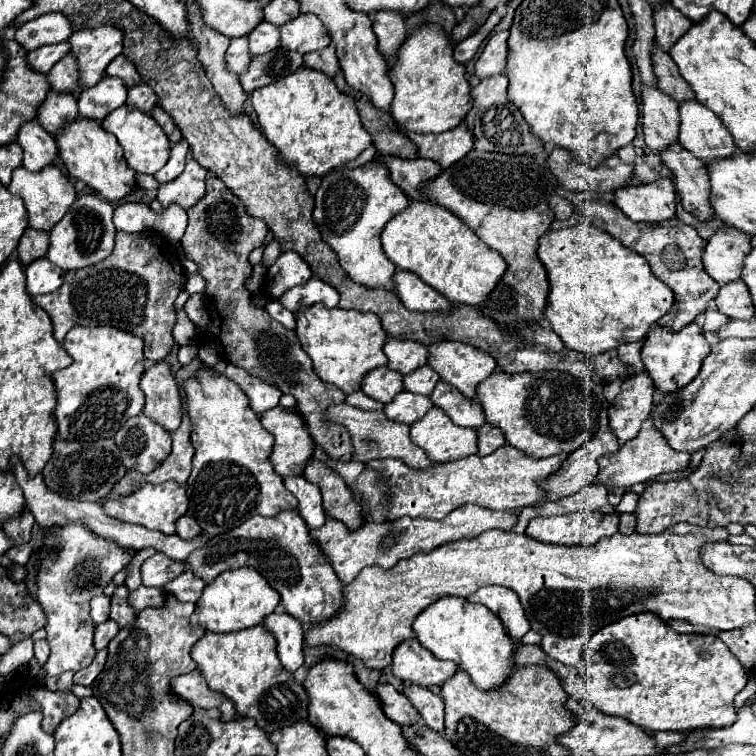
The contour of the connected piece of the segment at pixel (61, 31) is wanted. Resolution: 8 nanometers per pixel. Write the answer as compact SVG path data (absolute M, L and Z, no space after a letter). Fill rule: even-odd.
M46 14L46 16L40 16L40 18L20 26L16 30L14 40L30 52L30 50L36 50L36 48L42 48L48 44L66 42L70 34L72 34L72 28L70 28L70 22L66 20L66 16Z

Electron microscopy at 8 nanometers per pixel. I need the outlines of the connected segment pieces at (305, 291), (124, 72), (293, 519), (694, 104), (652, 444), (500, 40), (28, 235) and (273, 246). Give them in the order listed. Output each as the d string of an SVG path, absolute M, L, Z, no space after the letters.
M312 276L306 284L294 286L286 294L282 294L280 302L292 312L296 312L300 306L310 306L316 302L322 302L328 308L336 308L340 302L340 294L330 284Z
M116 56L116 58L110 62L110 66L106 68L106 74L120 78L128 88L140 82L140 74L136 72L134 64L132 64L130 60L126 60L124 56Z
M282 510L272 518L256 514L230 532L210 538L206 546L188 556L188 564L194 576L204 582L212 582L226 570L244 566L256 568L280 594L286 612L302 624L318 624L328 620L342 600L342 582L320 546L310 538L310 528L300 518L298 510Z
M698 100L680 102L678 142L684 148L690 148L690 152L694 152L694 156L702 158L704 162L730 156L734 152L732 134L724 128L722 120Z
M642 428L634 440L622 444L618 452L614 452L610 456L602 456L602 460L598 460L598 464L600 464L598 478L604 484L614 486L614 488L628 488L636 482L646 482L650 478L656 478L658 474L678 472L678 470L688 468L690 454L670 448L668 440L656 428Z
M494 32L488 38L488 42L486 42L480 58L476 60L476 66L474 66L476 68L476 76L480 80L504 72L506 54L508 54L506 40L508 40L508 32Z
M26 228L26 232L20 238L20 244L18 244L18 258L20 258L20 262L26 266L26 264L30 264L30 260L42 258L46 254L48 244L50 244L48 232Z
M274 238L268 246L266 246L266 250L264 250L264 258L262 258L262 262L266 264L266 266L270 266L276 258L278 258L278 254L280 254L280 242Z

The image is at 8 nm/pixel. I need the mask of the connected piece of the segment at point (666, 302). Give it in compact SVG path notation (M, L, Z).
M588 222L556 232L548 230L538 244L538 258L544 264L550 282L546 320L550 328L562 338L566 348L584 352L586 356L596 356L600 352L614 350L624 342L642 340L648 328L672 308L674 294L652 274L646 258L622 246L608 232L602 232Z

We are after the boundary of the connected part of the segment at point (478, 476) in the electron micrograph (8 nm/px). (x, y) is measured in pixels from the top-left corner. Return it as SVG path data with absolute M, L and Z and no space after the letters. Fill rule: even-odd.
M510 444L500 446L490 456L470 456L458 462L434 464L432 468L414 470L402 460L370 460L364 472L358 476L356 490L368 500L370 520L386 522L400 520L402 516L410 518L428 518L442 520L446 514L464 504L478 504L490 510L520 510L524 506L536 506L546 500L548 492L542 490L542 482L548 476L558 472L568 454L558 454L550 458L530 458L524 452L516 450ZM378 472L382 486L378 486Z

